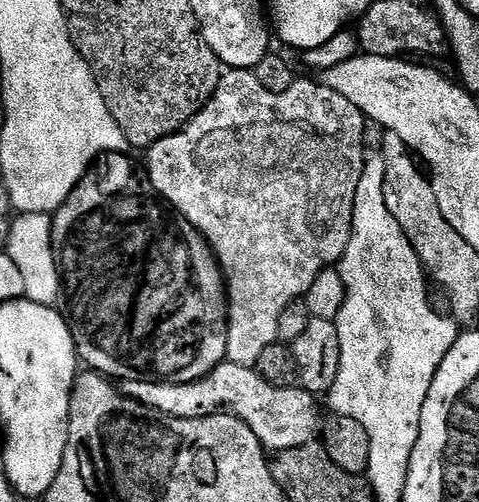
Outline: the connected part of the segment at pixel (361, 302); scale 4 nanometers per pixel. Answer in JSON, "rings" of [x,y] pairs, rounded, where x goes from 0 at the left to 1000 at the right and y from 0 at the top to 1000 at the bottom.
{"rings":[[[779,311],[770,315],[752,333],[745,351],[745,373],[741,375],[741,390],[737,392],[737,464],[729,468],[729,484],[720,496],[720,508],[712,512],[708,524],[708,544],[712,558],[720,568],[720,596],[716,598],[712,620],[701,629],[704,659],[708,661],[708,741],[699,749],[699,765],[687,777],[683,799],[695,807],[693,823],[714,833],[731,833],[741,837],[770,871],[770,894],[783,900],[795,912],[812,912],[829,896],[829,928],[812,928],[802,936],[800,930],[781,926],[775,944],[787,950],[787,960],[795,968],[831,966],[833,954],[843,938],[854,932],[854,910],[871,882],[871,843],[879,837],[879,815],[887,803],[891,781],[900,773],[900,757],[908,749],[908,741],[916,733],[916,725],[929,713],[929,703],[946,689],[946,679],[958,663],[956,651],[948,647],[935,631],[919,633],[908,620],[896,612],[896,586],[887,580],[887,562],[891,564],[891,548],[871,516],[871,506],[858,494],[858,486],[850,478],[850,470],[833,454],[833,446],[825,446],[825,430],[816,430],[816,422],[808,422],[808,406],[800,398],[800,351],[804,337],[795,325],[793,313]]]}

